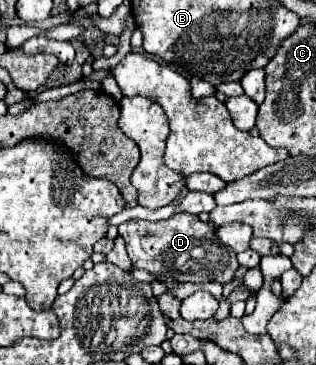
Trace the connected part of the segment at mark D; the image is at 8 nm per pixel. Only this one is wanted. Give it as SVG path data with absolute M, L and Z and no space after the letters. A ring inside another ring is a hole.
M177 213L167 221L127 221L119 225L119 235L127 243L127 253L135 269L145 269L155 277L169 275L179 283L207 283L217 281L221 285L235 277L239 267L237 253L217 239L217 227L199 221L197 215Z

